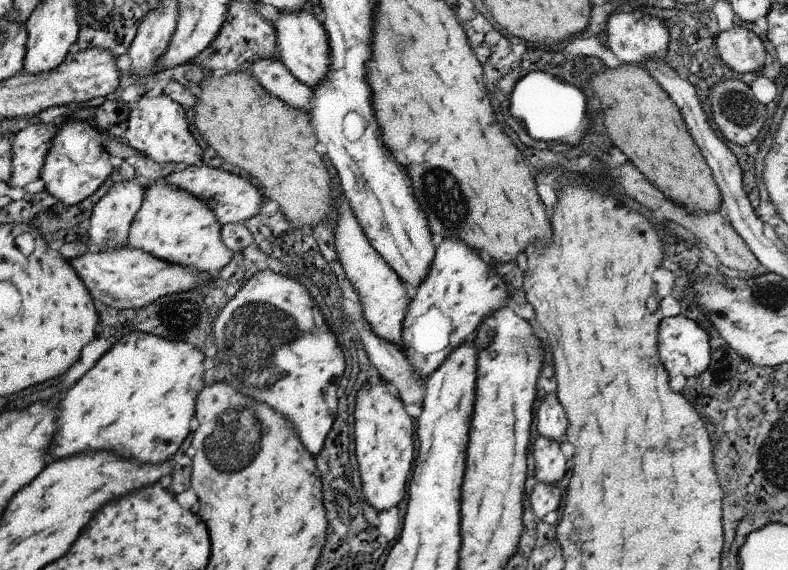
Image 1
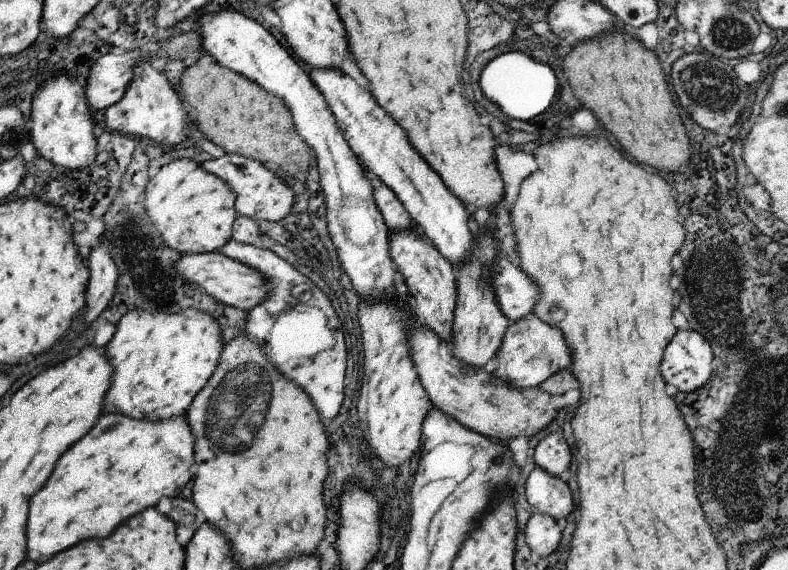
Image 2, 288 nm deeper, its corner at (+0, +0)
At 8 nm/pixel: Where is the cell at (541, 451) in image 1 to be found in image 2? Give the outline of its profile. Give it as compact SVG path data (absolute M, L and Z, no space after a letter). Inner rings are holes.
M535 468L529 474L525 482L525 500L535 508L535 514L543 514L553 520L565 518L573 508L567 484L563 484L559 478L553 478L543 468Z

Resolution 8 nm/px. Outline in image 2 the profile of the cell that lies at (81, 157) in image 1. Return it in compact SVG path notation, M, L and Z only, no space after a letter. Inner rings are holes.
M67 70L47 78L35 92L31 100L31 118L29 118L29 140L33 142L37 156L65 166L65 168L85 168L97 158L95 140L91 134L91 108L85 106L81 86L69 78Z

